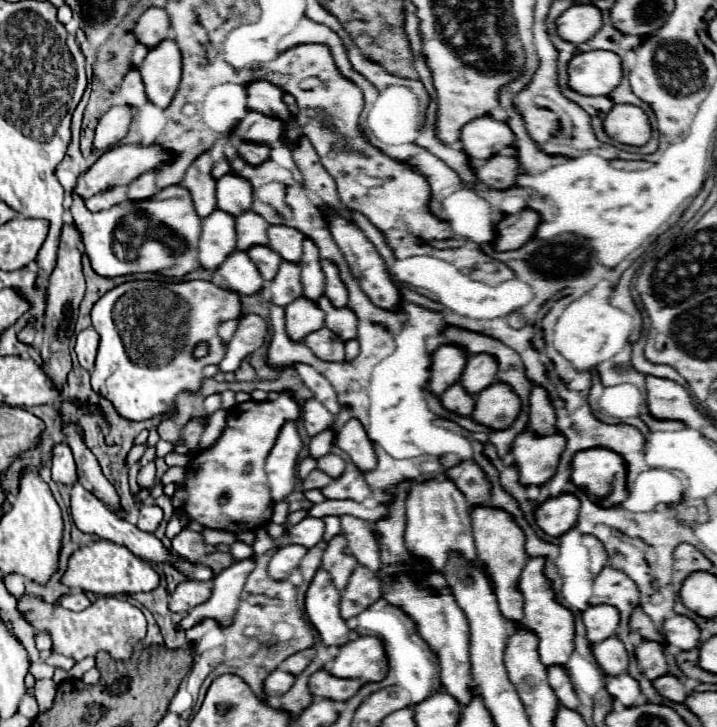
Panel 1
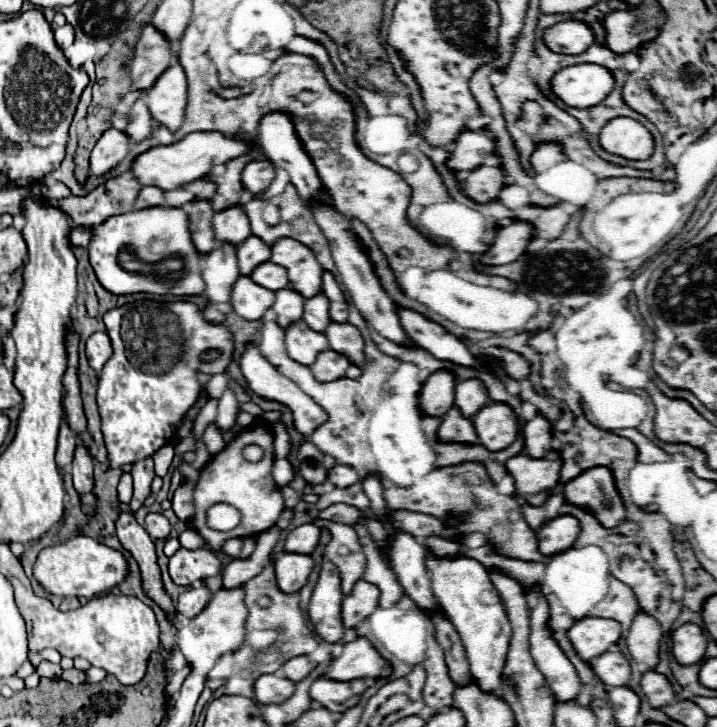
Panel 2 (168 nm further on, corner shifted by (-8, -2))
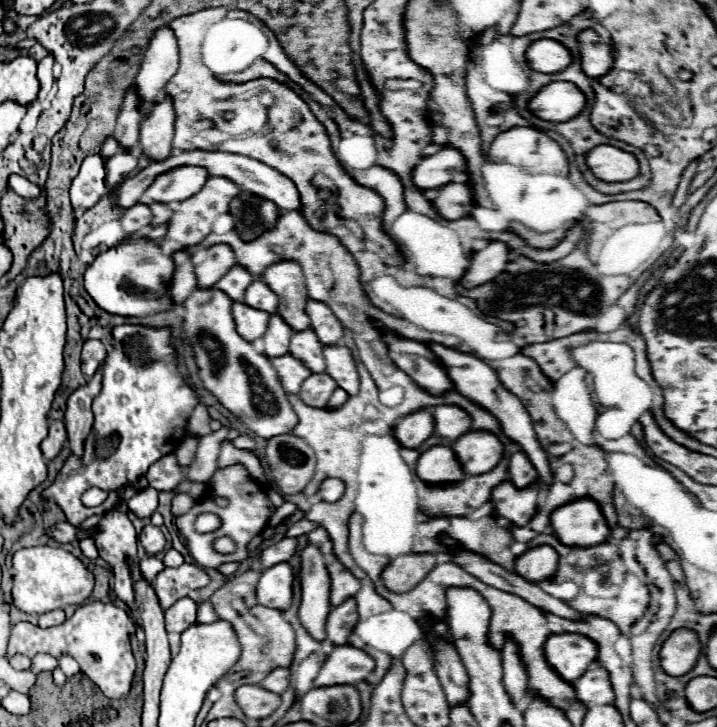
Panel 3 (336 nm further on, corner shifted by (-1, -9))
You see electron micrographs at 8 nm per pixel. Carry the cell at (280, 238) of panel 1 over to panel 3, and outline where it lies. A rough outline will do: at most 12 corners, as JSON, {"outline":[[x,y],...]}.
{"outline":[[300,264],[266,268],[276,314],[296,332],[308,328],[308,290]]}

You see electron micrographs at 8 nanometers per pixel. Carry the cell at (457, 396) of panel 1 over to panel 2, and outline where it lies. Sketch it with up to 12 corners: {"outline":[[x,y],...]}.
{"outline":[[455,405],[437,435],[443,441],[477,441],[473,421]]}

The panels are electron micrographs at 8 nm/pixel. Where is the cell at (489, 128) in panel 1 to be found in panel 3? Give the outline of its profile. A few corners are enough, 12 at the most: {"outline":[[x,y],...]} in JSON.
{"outline":[[454,148],[422,158],[412,170],[418,190],[442,188],[466,160]]}

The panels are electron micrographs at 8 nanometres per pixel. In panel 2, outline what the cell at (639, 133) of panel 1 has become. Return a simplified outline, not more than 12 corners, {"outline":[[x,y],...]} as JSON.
{"outline":[[631,117],[611,119],[599,133],[605,151],[649,159],[653,135]]}

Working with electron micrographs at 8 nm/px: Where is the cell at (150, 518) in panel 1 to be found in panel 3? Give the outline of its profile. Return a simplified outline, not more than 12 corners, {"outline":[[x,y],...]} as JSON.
{"outline":[[148,524],[140,542],[148,554],[160,554],[166,538],[158,526]]}

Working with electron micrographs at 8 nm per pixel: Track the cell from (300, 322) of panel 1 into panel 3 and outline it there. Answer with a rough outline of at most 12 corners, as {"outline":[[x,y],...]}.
{"outline":[[284,354],[270,364],[286,394],[298,394],[310,376],[304,364]]}

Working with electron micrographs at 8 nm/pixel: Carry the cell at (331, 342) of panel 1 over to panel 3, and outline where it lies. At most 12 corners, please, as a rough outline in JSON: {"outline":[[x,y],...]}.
{"outline":[[328,374],[310,376],[300,400],[324,408],[336,382]]}

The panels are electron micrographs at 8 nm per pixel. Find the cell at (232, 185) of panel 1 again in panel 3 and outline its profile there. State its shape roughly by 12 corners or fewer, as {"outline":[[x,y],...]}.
{"outline":[[218,244],[192,256],[206,290],[236,264],[230,248]]}

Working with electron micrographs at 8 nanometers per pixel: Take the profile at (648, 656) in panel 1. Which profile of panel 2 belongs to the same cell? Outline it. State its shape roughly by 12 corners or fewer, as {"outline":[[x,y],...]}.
{"outline":[[655,669],[643,673],[641,689],[651,707],[675,699],[669,679]]}

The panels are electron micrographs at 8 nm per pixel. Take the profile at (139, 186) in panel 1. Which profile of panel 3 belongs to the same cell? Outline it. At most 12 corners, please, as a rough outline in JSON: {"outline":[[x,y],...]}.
{"outline":[[136,204],[122,214],[128,234],[152,222],[146,204]]}

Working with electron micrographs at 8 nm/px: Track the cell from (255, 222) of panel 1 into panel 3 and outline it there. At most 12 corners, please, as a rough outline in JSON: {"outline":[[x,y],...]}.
{"outline":[[234,266],[216,284],[232,302],[242,302],[252,276]]}

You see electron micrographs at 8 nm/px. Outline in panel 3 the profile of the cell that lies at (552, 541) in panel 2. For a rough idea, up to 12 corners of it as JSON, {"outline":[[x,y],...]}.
{"outline":[[538,546],[516,558],[514,572],[528,582],[556,574],[558,554]]}

